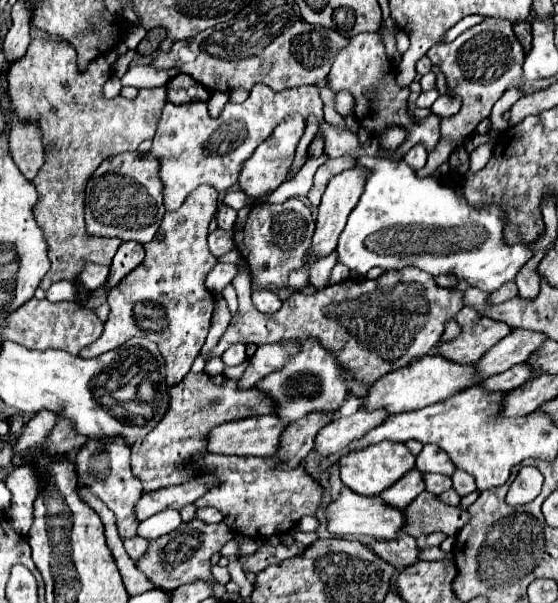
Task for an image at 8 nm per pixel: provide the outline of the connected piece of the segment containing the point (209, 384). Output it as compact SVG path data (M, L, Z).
M189 373L181 383L169 389L171 403L163 421L137 445L131 449L131 469L141 479L143 491L155 491L169 485L179 485L183 481L195 479L197 457L207 453L207 435L213 427L227 421L277 413L277 405L271 403L271 397L251 389L239 389L237 381L227 379L225 375L207 375L207 373Z

